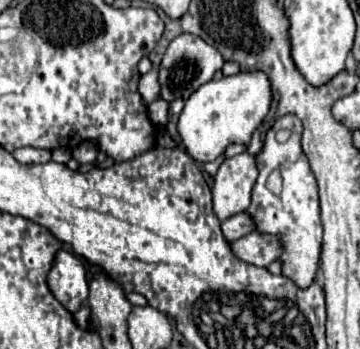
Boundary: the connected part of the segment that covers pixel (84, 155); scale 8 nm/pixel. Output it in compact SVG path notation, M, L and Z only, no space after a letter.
M84 142L84 144L80 144L78 148L74 148L72 156L74 156L80 164L88 164L88 162L94 162L98 154L94 154L94 144L92 144L92 142Z

